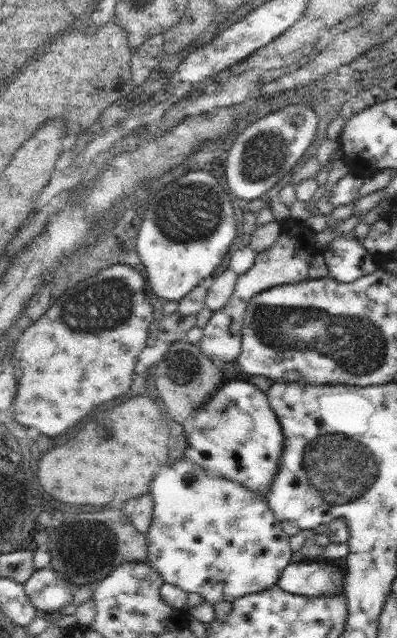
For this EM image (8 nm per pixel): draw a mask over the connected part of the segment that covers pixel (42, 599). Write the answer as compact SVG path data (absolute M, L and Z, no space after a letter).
M49 563L42 569L36 569L24 583L25 594L38 610L52 613L73 601L78 588L71 582L57 576Z

